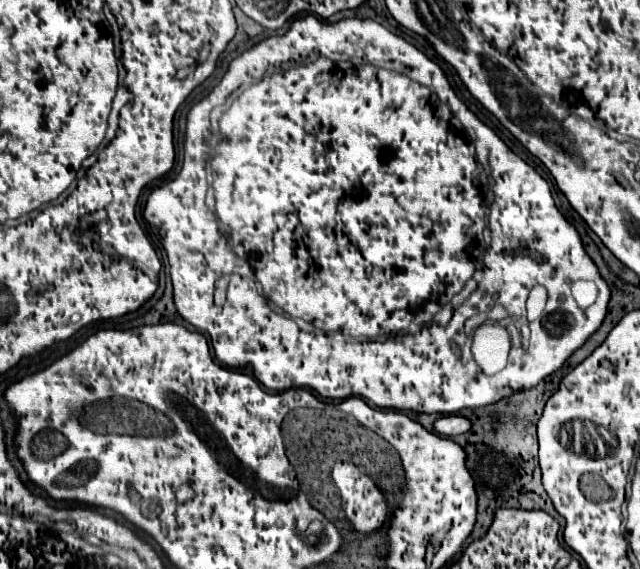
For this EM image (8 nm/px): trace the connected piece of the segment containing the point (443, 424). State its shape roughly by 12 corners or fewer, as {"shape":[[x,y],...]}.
{"shape":[[448,415],[434,423],[444,437],[468,433],[472,421],[462,415]]}

